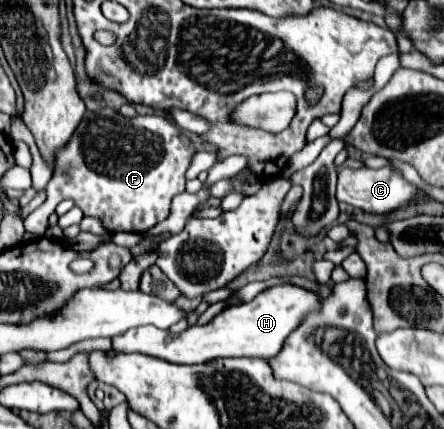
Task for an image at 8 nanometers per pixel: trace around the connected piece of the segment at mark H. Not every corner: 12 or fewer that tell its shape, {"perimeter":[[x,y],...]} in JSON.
{"perimeter":[[275,285],[173,335],[137,327],[113,351],[193,365],[269,359],[319,295]]}

